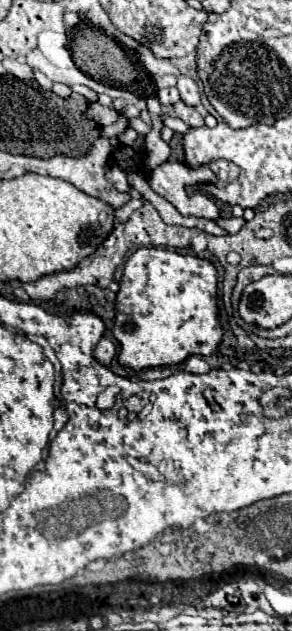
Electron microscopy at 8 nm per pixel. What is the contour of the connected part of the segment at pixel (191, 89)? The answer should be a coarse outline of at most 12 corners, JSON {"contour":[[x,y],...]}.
{"contour":[[178,76],[184,104],[200,104],[200,92],[192,78]]}

